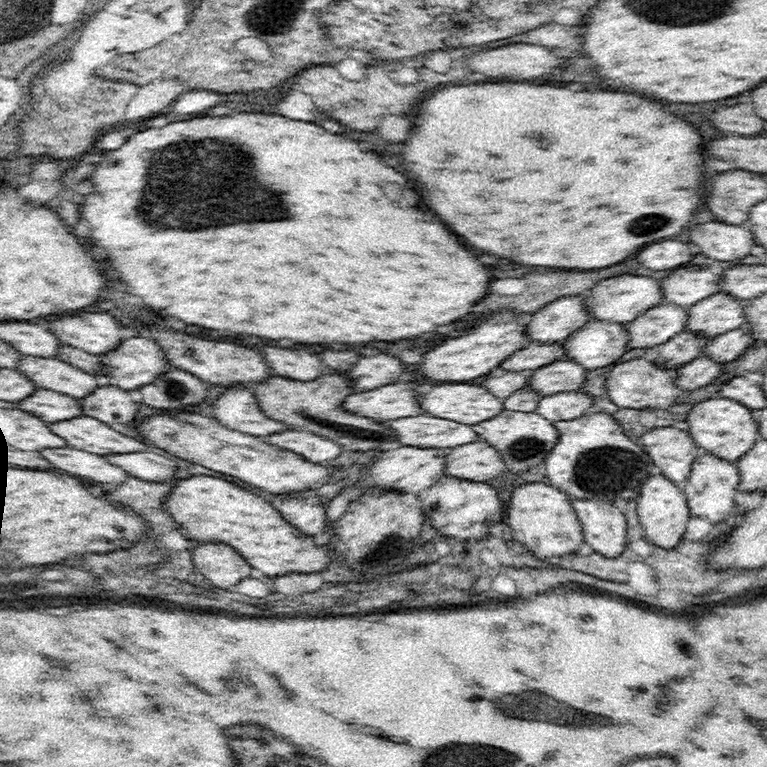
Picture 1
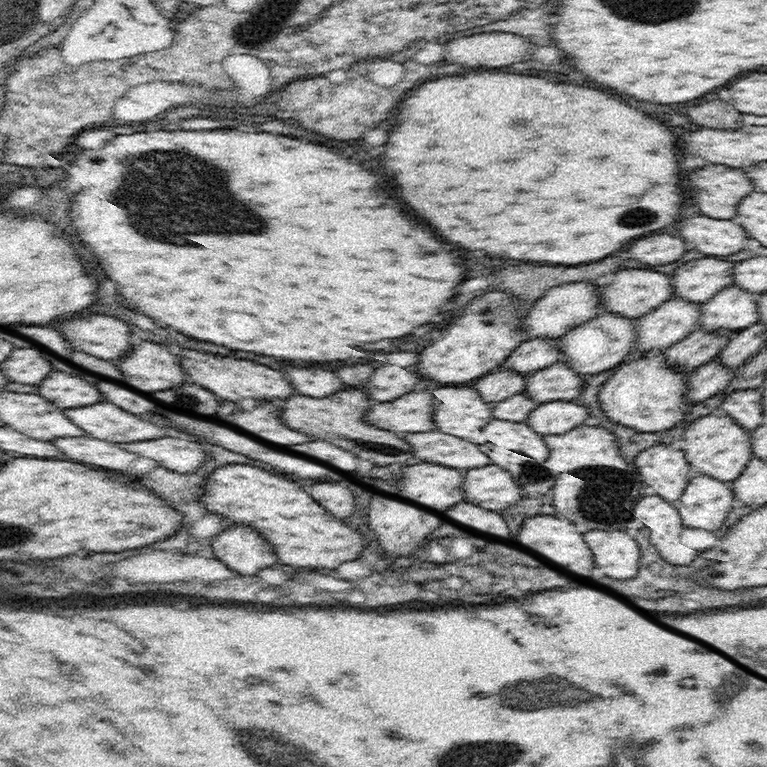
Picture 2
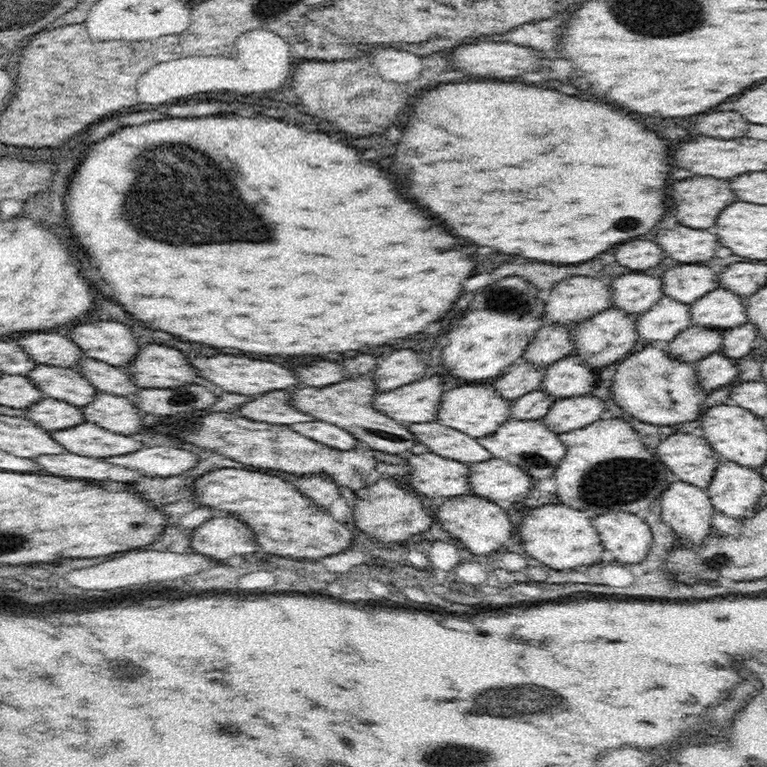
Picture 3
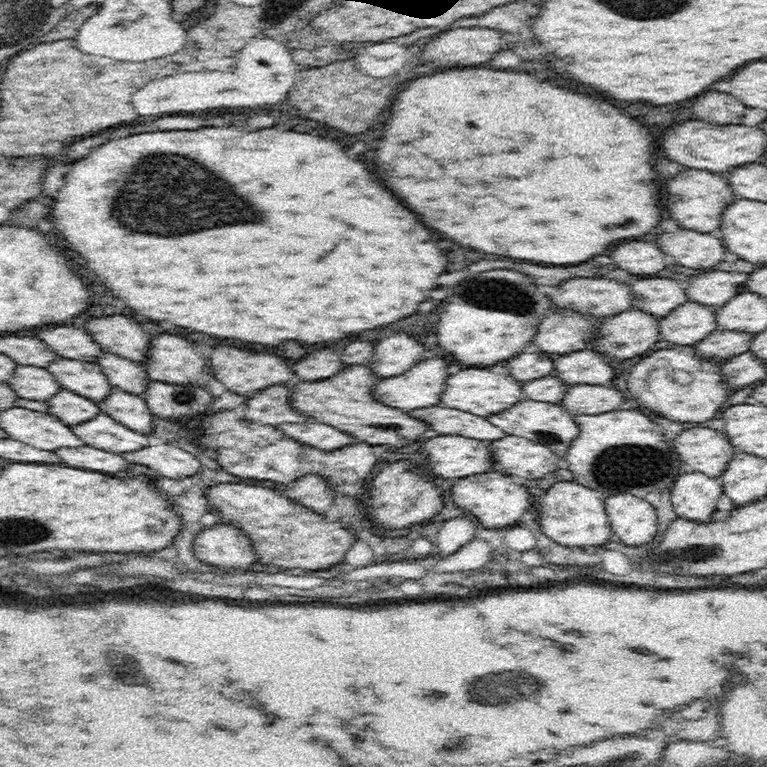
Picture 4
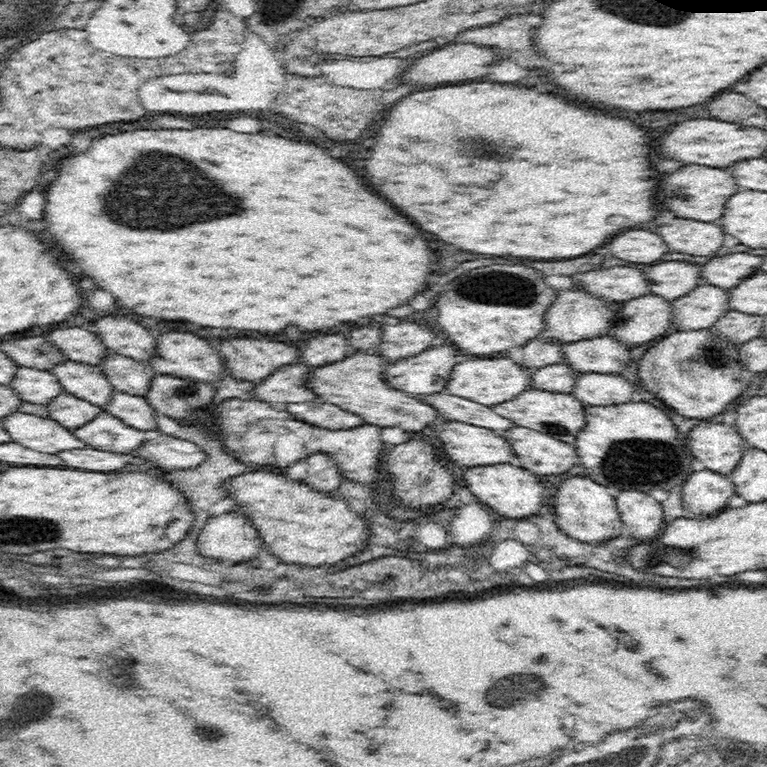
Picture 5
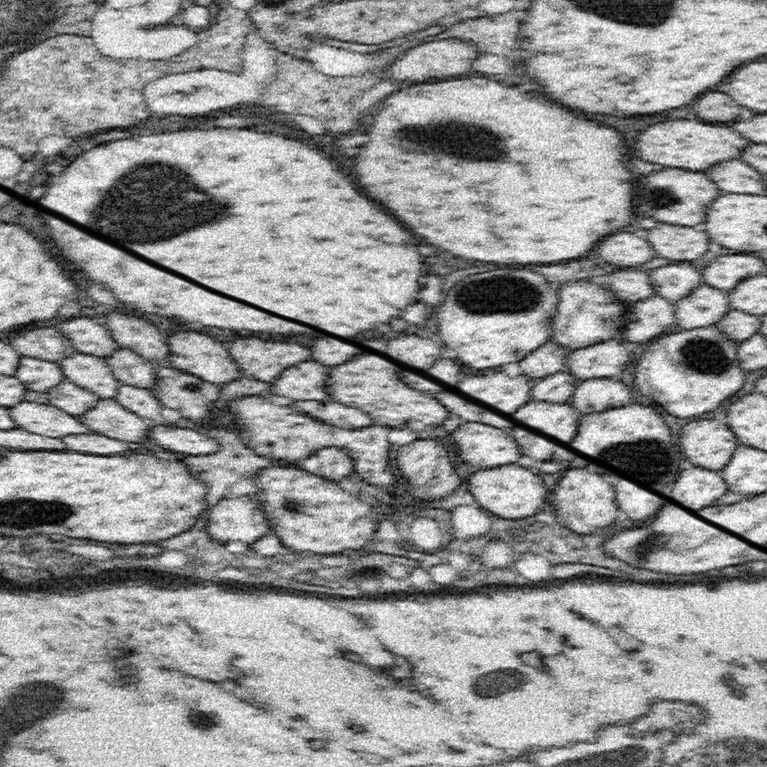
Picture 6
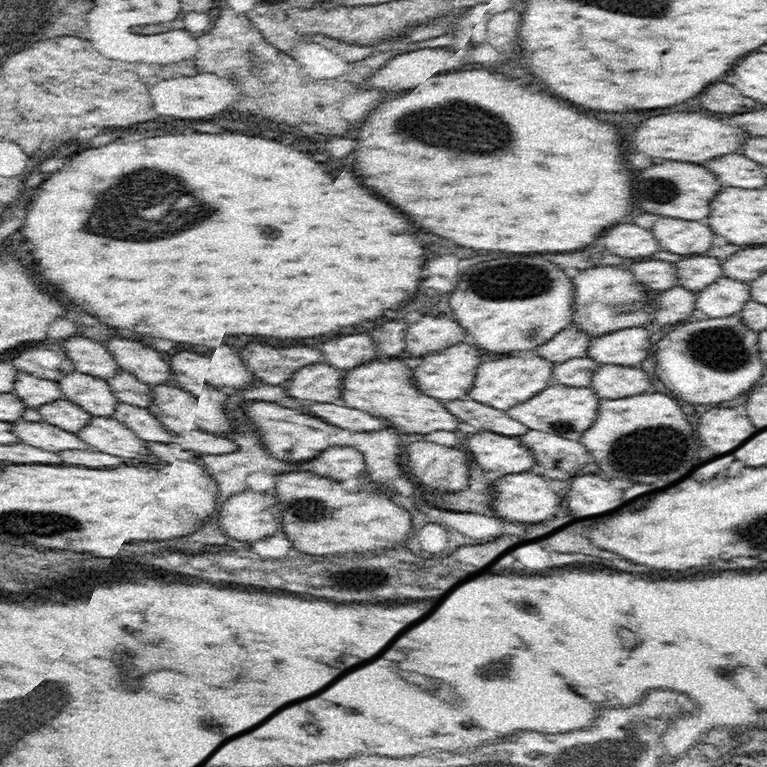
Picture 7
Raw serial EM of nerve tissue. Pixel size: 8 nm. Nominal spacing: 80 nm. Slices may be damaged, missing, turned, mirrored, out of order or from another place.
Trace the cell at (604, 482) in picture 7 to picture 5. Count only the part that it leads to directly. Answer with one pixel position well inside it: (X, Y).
(586, 511)

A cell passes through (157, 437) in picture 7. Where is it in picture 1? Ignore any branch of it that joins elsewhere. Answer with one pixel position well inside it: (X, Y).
(112, 404)

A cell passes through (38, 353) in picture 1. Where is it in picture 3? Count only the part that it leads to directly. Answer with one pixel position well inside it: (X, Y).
(56, 350)

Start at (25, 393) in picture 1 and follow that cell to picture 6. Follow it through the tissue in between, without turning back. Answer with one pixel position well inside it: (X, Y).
(37, 375)

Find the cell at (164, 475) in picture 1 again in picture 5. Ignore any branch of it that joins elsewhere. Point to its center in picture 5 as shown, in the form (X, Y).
(169, 453)

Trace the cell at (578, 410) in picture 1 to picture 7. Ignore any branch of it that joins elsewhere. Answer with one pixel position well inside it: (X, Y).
(610, 382)

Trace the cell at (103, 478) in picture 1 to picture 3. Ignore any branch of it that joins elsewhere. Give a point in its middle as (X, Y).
(73, 466)

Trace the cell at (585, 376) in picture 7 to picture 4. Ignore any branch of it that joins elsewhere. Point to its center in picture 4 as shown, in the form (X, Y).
(550, 389)

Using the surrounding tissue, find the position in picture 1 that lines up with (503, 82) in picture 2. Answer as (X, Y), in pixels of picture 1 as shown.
(516, 94)

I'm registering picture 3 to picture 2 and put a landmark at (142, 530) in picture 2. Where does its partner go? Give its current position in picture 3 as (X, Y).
(116, 539)

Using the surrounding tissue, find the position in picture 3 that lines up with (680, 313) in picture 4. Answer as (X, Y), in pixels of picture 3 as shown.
(665, 304)

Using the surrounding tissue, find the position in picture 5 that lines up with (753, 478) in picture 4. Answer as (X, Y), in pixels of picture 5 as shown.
(759, 481)

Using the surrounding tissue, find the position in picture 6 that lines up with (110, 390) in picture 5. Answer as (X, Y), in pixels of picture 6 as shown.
(111, 381)

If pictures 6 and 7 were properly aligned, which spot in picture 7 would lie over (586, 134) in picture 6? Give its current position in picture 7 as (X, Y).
(595, 127)

